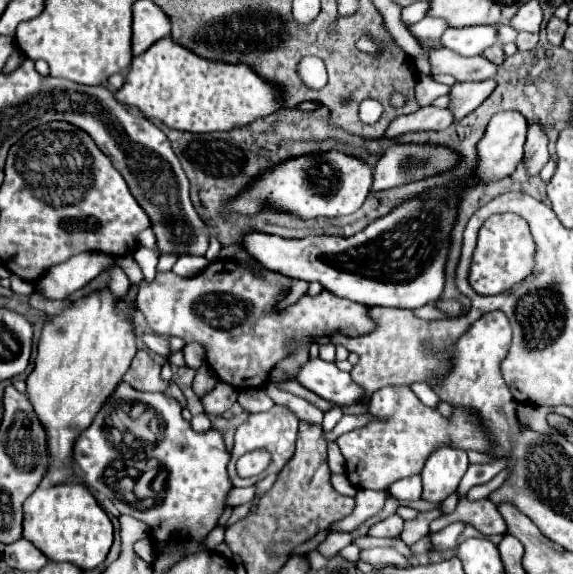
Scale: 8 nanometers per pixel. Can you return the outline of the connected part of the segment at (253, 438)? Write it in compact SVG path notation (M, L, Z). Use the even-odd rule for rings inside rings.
M274 405L274 407L272 407L270 411L266 411L266 413L250 415L250 417L238 427L238 431L236 431L236 439L234 439L234 447L232 447L232 451L230 451L228 477L230 477L232 485L234 485L234 487L248 487L248 485L258 483L260 479L264 479L264 477L270 475L270 473L278 473L278 471L280 471L280 469L292 459L292 455L294 455L296 439L298 439L298 435L296 435L296 427L298 427L298 421L296 421L296 417L294 417L286 407L278 407L278 405ZM256 449L266 449L266 451L270 453L270 457L272 457L270 465L268 465L260 475L256 475L256 477L250 477L250 479L242 479L242 477L238 477L238 473L236 473L236 461L238 461L246 451L256 451Z

